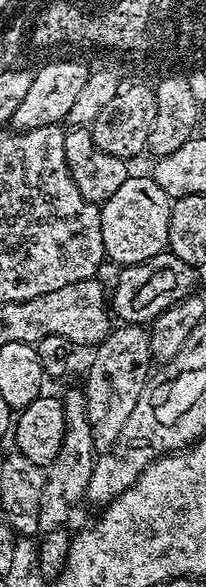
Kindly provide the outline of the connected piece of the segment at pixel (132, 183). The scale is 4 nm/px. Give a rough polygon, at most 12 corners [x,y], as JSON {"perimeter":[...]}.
{"perimeter":[[129,175],[101,207],[116,266],[168,248],[171,196]]}

